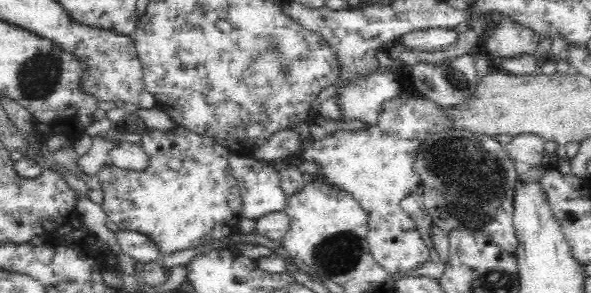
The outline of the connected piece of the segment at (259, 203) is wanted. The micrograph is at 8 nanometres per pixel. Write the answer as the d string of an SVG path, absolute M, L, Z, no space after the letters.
M245 153L228 154L232 175L240 187L240 215L257 220L285 208L287 198L280 187L279 166L271 166Z

